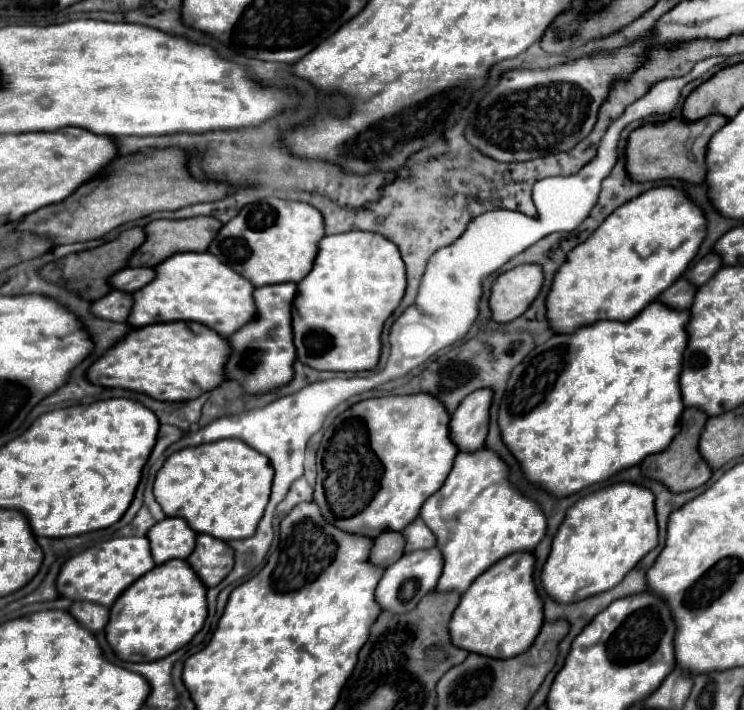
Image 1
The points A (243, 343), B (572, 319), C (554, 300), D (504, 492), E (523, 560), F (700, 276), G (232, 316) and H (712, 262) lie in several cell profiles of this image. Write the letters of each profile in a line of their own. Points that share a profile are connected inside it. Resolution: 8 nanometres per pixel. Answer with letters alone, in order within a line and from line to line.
A
B C
D
E
F H
G

